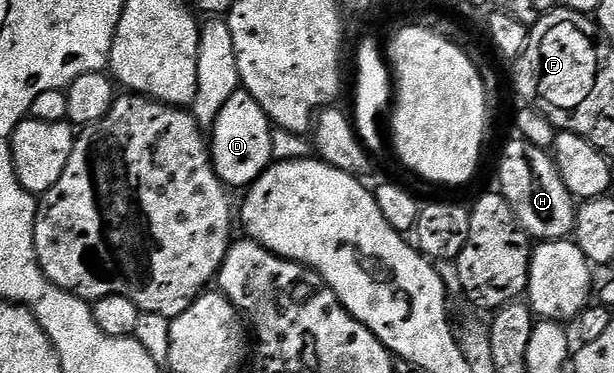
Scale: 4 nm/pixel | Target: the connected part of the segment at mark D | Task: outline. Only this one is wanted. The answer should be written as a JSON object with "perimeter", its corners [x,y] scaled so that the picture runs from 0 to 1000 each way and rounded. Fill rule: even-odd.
{"perimeter":[[[394,236],[383,241],[379,257],[366,268],[366,290],[360,290],[340,349],[344,434],[365,499],[407,504],[441,448],[448,424],[450,367],[445,330],[432,290],[425,290],[425,279],[412,268],[406,244]]]}

